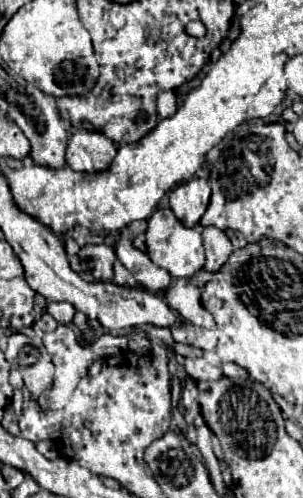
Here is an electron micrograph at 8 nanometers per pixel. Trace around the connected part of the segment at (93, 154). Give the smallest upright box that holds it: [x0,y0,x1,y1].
[66,129,116,173]

